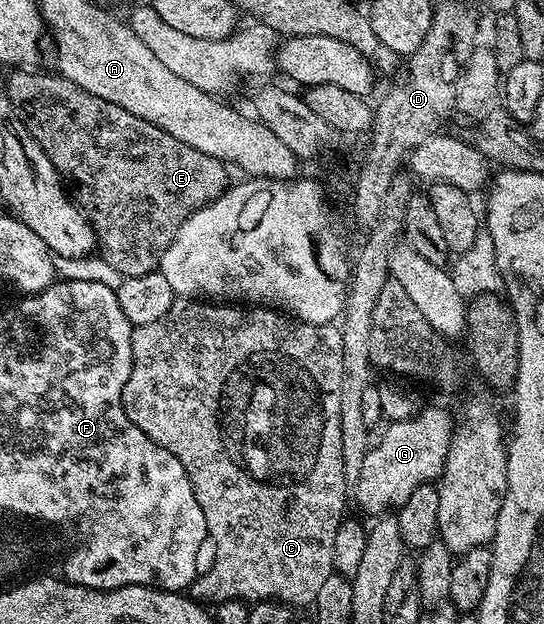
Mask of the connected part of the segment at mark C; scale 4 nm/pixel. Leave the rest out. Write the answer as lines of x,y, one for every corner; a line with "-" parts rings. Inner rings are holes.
177,297
172,303
172,307
166,312
166,316
162,316
158,320
154,320
150,324
142,324
141,326
132,327
132,339
130,340
130,348
132,349
132,367
130,368
130,376
126,379
126,388
122,388
122,404
124,405
126,416
134,423
149,440
154,444
160,445
168,452
172,452
174,456
181,461
184,466
189,482
192,486
192,492
196,496
196,501
204,520
206,520
206,528
208,529
207,537
214,540
214,545
218,548
218,556
214,556
214,570
206,572
202,576
196,577
190,587
191,597
195,598
197,602
206,604
212,598
212,590
216,590
216,586
220,586
220,590
232,590
232,594
238,595
238,600
249,604
257,602
282,602
286,606
299,608
299,606
306,606
306,608
313,605
313,599
316,599
318,592
321,591
323,580
329,577
334,572
334,536
338,536
338,528
341,522
346,517
344,511
344,501
349,501
350,498
350,484
344,479
343,474
343,460
342,460
342,429
339,428
339,396
341,395
342,383
342,336
341,327
336,324
329,324
327,326
312,326
308,322
297,322
288,316
281,316
275,310
269,310
267,307
253,307
241,306
238,304
213,304
208,300
197,300
194,298
-
208,582
212,582
212,590
200,590
200,586
208,586

